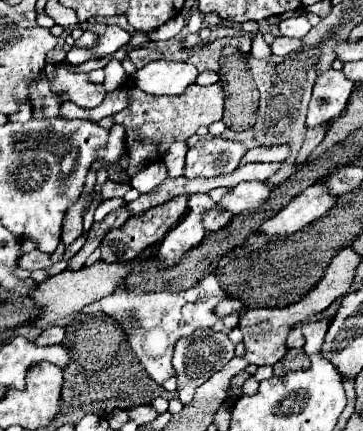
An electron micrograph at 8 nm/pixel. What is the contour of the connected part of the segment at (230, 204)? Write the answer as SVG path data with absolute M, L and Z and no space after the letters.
M243 182L235 188L231 188L231 194L227 194L217 206L225 208L233 214L239 212L255 212L261 204L265 204L273 194L273 184L267 182Z

